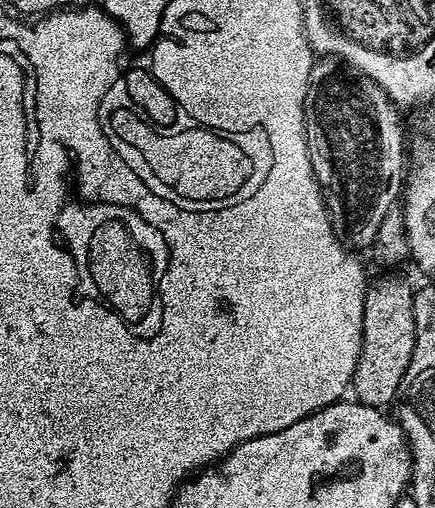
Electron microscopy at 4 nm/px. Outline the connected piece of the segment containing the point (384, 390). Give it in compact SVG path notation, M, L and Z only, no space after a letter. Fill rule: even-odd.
M399 276L374 277L368 283L362 317L362 354L354 370L351 389L356 401L366 406L388 407L399 391L404 372L408 370L413 344L416 342L414 291L414 287Z

